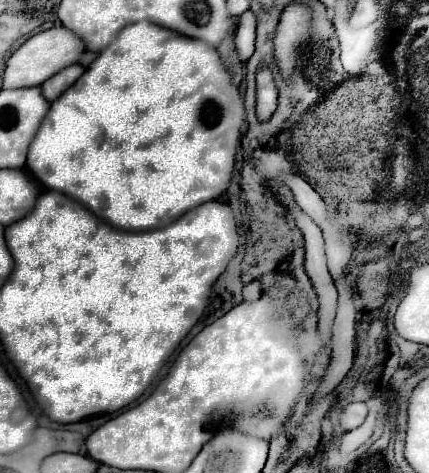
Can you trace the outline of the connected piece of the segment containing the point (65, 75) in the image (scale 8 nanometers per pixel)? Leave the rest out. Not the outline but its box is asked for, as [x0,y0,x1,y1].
[41,64,85,102]

